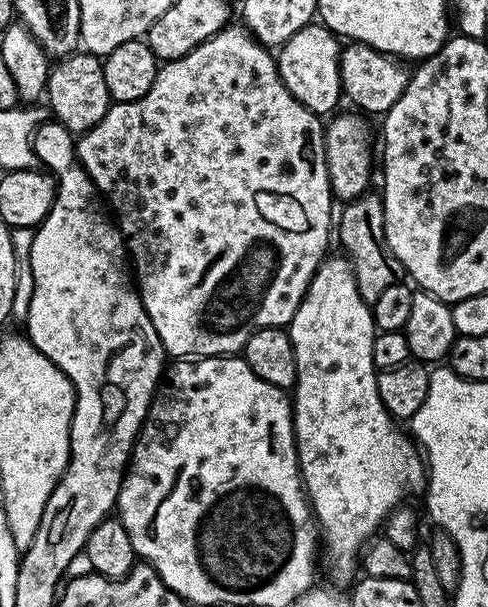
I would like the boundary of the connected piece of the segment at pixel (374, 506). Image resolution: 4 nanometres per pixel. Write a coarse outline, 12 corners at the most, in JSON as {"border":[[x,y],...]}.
{"border":[[327,256],[289,323],[298,466],[332,576],[428,477],[374,314]]}

